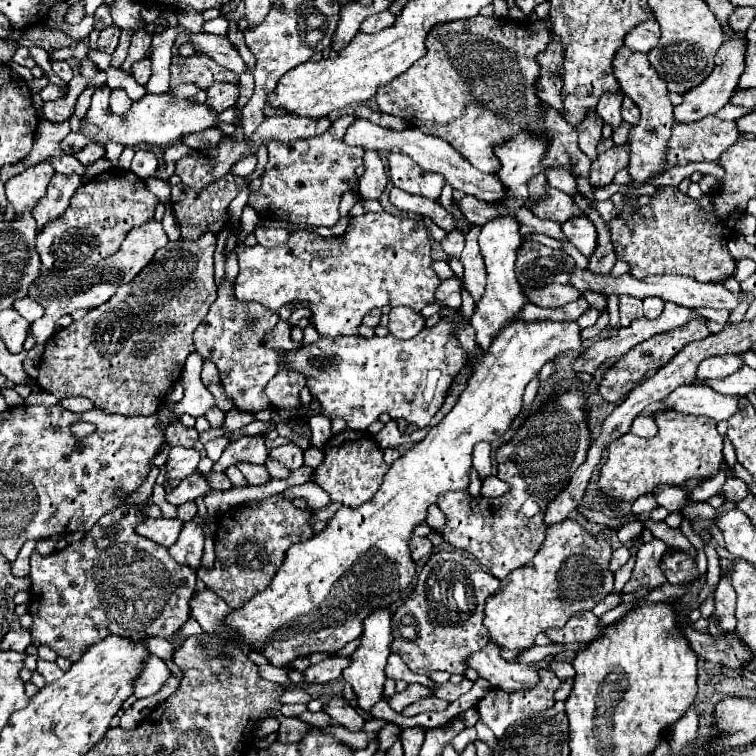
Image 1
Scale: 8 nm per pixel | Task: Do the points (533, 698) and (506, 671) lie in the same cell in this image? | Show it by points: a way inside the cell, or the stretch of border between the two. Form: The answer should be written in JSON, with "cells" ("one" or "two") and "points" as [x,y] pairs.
{"cells":"two","points":[[492,687],[500,688],[510,693],[525,691],[538,684],[537,668]]}

